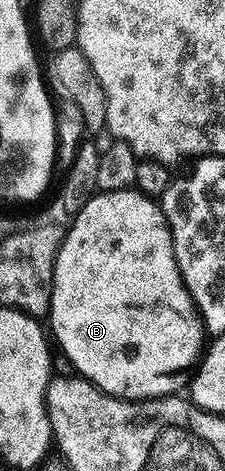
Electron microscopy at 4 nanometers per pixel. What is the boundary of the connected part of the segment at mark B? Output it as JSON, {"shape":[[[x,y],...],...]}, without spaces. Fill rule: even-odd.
{"shape":[[[135,189],[101,191],[93,195],[90,201],[86,201],[86,205],[82,205],[78,214],[71,216],[70,222],[72,222],[72,228],[69,226],[65,230],[64,240],[60,243],[60,248],[56,254],[54,277],[52,278],[52,307],[46,316],[47,322],[52,322],[50,335],[55,346],[56,343],[60,346],[57,348],[72,362],[73,368],[83,378],[89,379],[95,387],[99,387],[101,391],[119,399],[160,399],[164,395],[183,392],[190,379],[189,372],[197,366],[198,360],[205,350],[206,332],[200,313],[196,309],[196,302],[190,297],[182,273],[178,269],[178,261],[174,257],[172,234],[159,202],[153,196],[143,195]]]}

